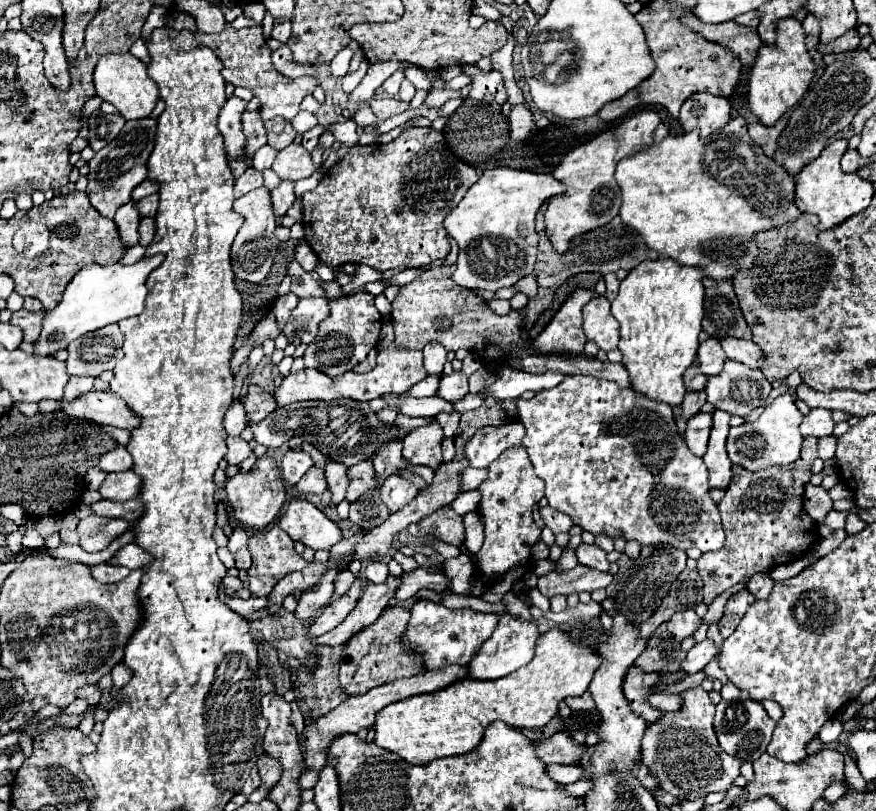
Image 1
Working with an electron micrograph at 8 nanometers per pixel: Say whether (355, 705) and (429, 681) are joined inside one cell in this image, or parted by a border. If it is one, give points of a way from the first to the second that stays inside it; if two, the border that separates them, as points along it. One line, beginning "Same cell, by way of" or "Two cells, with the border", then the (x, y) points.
Same cell, by way of (367, 702)

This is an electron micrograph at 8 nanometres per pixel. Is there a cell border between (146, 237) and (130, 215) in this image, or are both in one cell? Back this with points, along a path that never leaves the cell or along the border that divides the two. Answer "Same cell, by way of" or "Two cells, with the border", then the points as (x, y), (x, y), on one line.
Two cells, with the border (139, 243), (139, 225), (141, 224), (143, 217)

